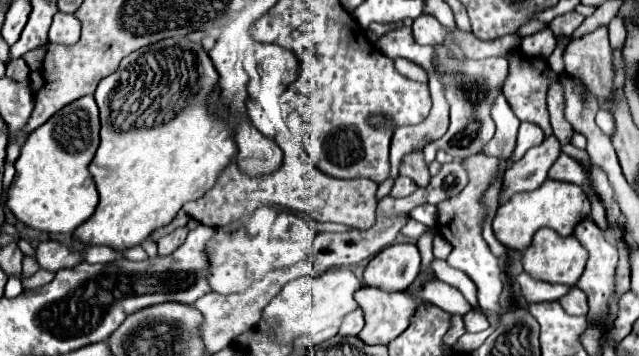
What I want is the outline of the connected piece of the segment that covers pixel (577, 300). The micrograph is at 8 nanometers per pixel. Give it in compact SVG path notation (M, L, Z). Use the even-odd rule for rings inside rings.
M570 287L570 291L560 299L560 303L572 315L586 315L588 313L586 295L578 287Z

